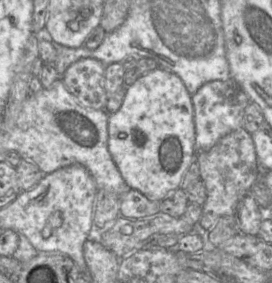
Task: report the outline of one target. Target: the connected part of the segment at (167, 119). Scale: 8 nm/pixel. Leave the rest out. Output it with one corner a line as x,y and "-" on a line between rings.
163,68
140,75
135,83
125,88
121,108
109,116
108,149
124,181
131,189
140,191
150,200
162,201
180,187
185,171
196,157
192,95
178,75

